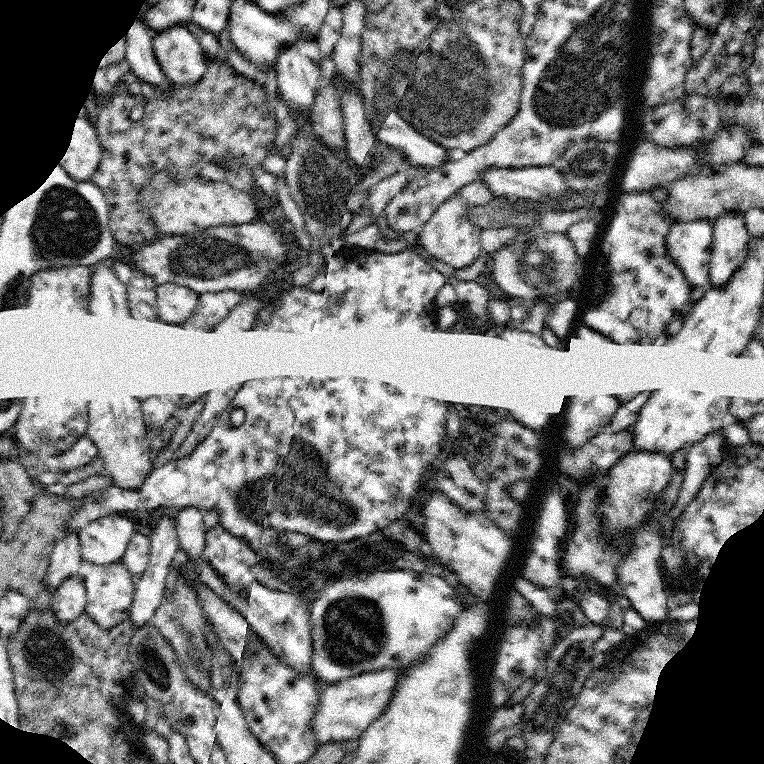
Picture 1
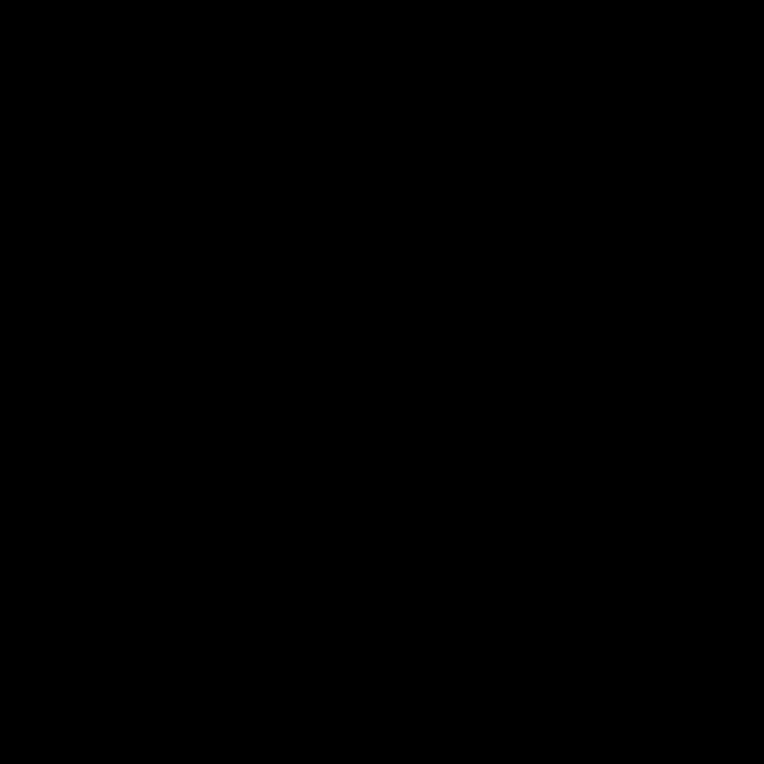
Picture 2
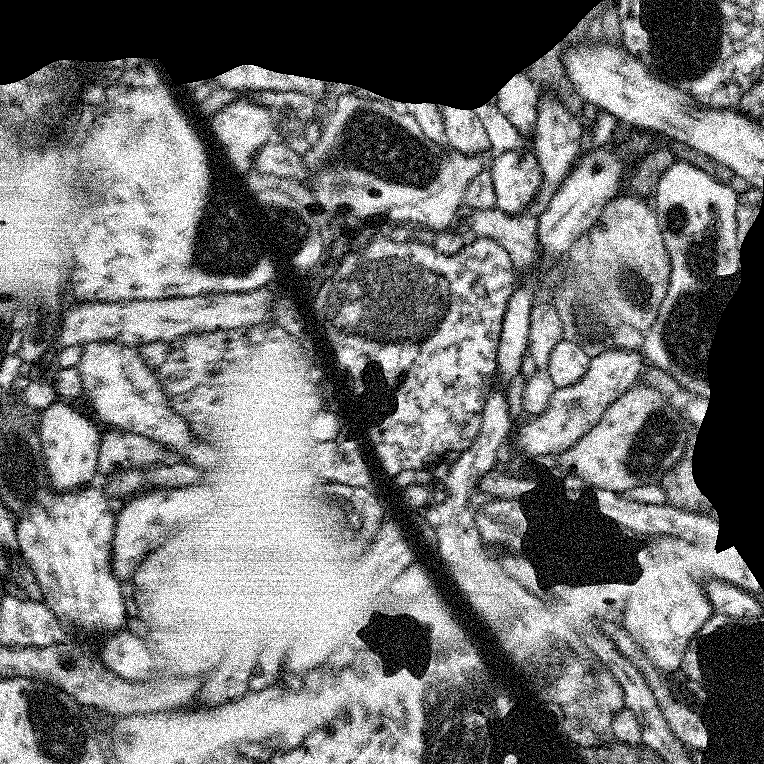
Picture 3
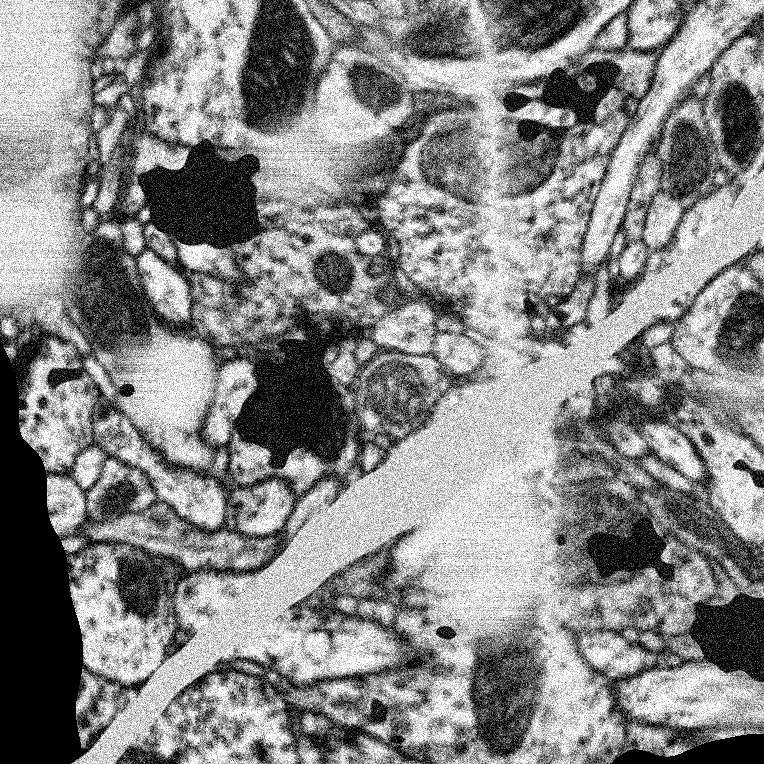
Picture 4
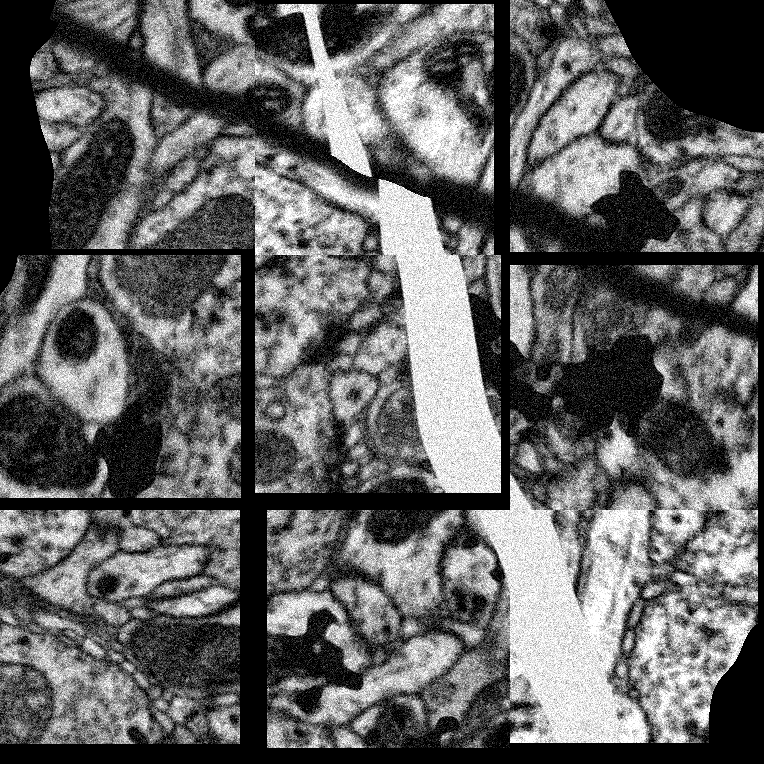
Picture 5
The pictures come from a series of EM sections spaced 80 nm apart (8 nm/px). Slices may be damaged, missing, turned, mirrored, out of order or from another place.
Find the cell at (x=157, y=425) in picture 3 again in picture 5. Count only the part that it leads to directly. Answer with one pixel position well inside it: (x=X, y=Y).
(x=131, y=574)

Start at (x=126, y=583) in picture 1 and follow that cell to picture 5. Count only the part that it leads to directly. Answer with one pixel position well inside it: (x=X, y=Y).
(x=75, y=104)

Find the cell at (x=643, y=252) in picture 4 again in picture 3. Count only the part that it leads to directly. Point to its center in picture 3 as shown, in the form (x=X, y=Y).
(x=539, y=387)

